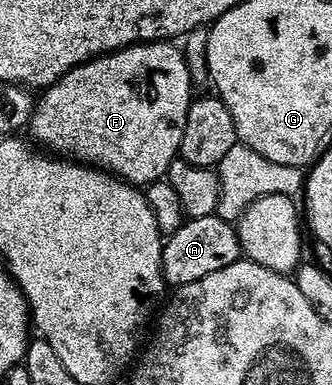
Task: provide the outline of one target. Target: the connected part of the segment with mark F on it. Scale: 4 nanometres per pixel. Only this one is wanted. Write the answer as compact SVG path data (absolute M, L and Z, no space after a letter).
M152 40L131 44L127 48L118 48L115 52L107 52L103 56L94 56L92 60L79 64L73 70L69 70L61 76L57 82L53 82L48 88L42 89L41 95L35 101L35 109L31 115L29 133L31 132L32 137L30 136L30 139L36 145L44 144L51 152L59 152L55 154L66 154L76 162L90 164L93 168L102 168L103 171L111 173L112 176L118 176L120 180L126 183L146 186L157 179L166 177L167 168L178 157L181 134L185 134L185 118L193 99L191 88L193 89L193 81L189 74L189 66L185 62L182 47L178 43Z

